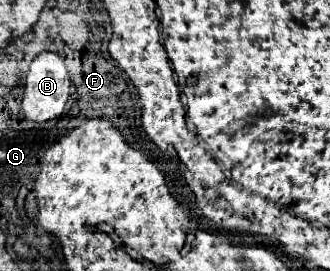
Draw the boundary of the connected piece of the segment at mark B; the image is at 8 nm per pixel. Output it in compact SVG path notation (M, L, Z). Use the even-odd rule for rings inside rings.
M43 51L29 67L21 111L29 121L49 121L63 113L71 81L63 59L57 53Z

